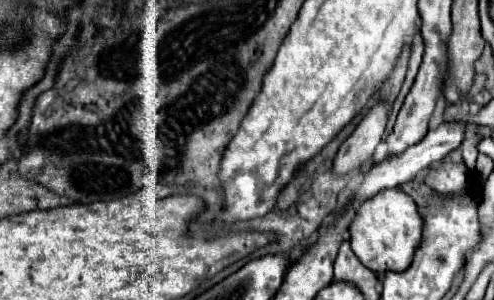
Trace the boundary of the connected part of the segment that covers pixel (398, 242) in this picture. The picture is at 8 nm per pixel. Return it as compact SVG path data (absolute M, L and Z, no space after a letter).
M387 188L379 194L365 200L357 210L355 218L349 226L349 242L355 256L375 274L385 272L403 272L409 268L413 254L421 242L423 218L417 212L417 206L411 196L407 196L401 188Z

